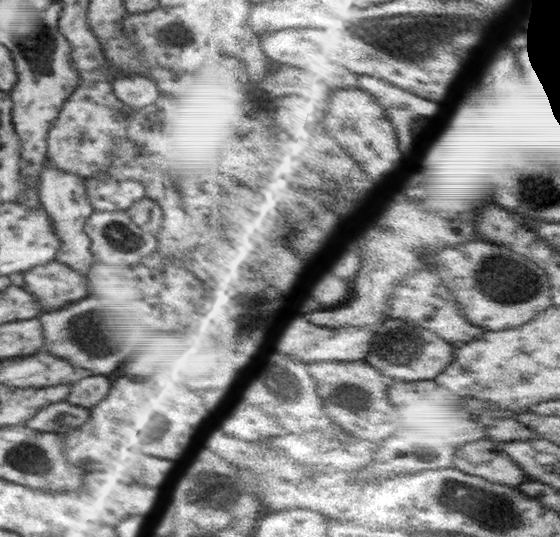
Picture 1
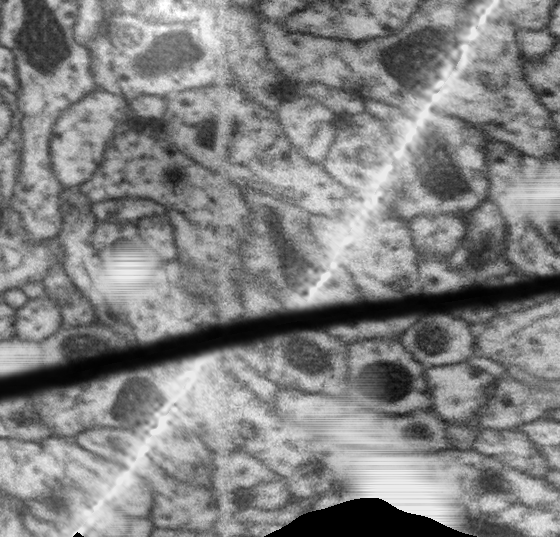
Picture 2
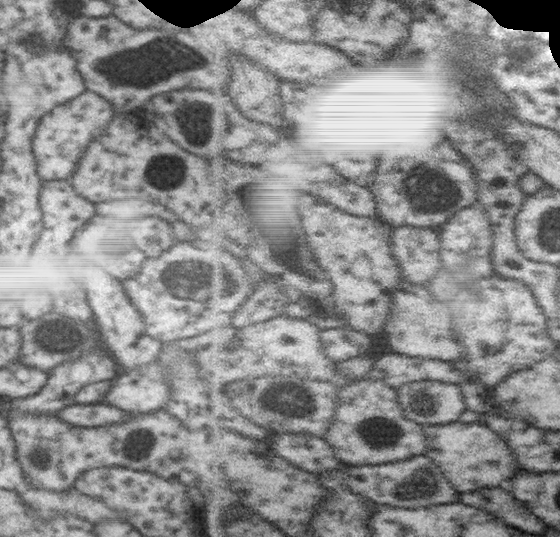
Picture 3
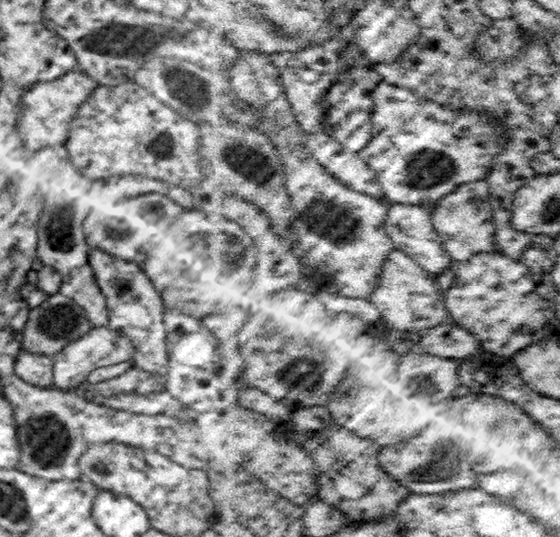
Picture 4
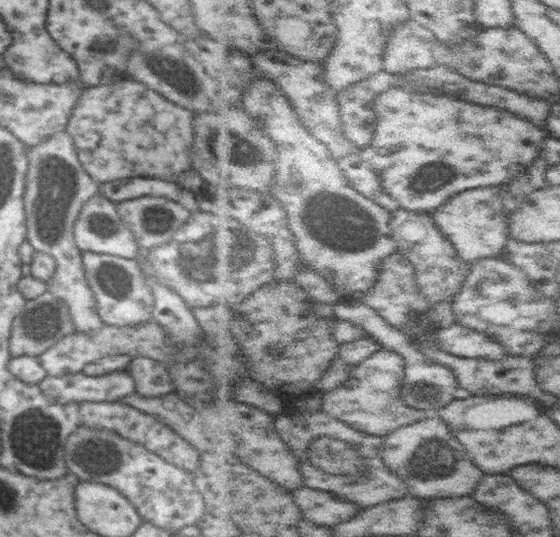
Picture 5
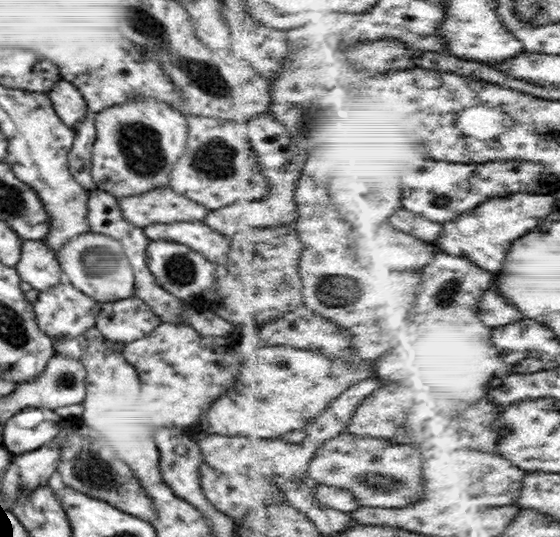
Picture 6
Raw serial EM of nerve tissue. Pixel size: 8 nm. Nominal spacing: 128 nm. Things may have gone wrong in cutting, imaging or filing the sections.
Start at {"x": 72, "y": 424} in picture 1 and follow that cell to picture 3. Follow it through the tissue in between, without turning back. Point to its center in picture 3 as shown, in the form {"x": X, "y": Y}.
{"x": 87, "y": 416}

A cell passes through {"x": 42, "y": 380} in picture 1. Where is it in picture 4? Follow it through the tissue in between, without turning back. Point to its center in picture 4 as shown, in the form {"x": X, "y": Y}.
{"x": 36, "y": 369}

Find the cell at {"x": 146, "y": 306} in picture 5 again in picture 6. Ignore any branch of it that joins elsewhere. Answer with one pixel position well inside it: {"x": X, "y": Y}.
{"x": 128, "y": 320}

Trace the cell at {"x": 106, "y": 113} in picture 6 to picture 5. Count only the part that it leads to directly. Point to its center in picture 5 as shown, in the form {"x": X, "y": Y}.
{"x": 123, "y": 131}

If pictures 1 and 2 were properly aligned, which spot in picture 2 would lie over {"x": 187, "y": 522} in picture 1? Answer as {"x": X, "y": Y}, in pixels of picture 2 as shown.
{"x": 230, "y": 525}

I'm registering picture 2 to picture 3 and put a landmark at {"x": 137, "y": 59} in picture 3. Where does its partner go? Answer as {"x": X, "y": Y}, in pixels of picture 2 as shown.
{"x": 141, "y": 59}

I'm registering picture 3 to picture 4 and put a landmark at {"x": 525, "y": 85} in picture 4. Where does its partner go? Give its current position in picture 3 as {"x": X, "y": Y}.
{"x": 525, "y": 112}

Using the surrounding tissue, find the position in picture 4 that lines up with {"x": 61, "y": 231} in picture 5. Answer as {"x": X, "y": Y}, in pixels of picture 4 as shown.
{"x": 68, "y": 235}

